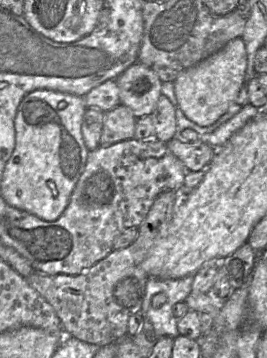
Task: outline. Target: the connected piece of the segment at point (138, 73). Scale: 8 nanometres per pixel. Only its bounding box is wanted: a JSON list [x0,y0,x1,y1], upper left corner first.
[117,61,161,119]

